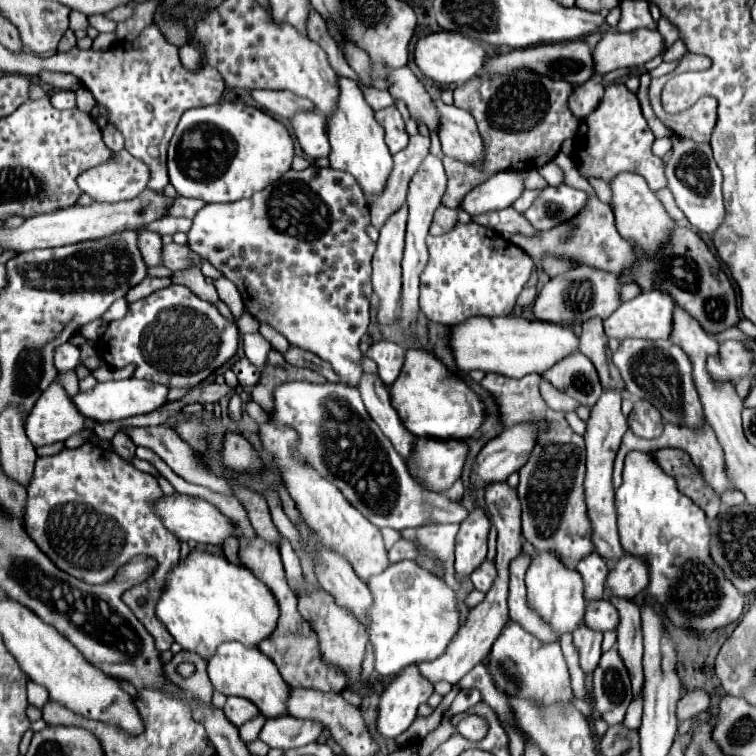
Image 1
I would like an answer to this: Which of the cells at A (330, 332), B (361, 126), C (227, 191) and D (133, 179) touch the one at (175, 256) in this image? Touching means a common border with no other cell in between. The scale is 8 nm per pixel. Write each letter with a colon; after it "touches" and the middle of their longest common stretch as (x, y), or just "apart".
A: touches (194, 252)
B: apart
C: apart
D: apart

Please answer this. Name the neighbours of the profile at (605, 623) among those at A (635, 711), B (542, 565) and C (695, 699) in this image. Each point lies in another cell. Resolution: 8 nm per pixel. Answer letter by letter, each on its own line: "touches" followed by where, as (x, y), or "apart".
A: apart
B: touches (584, 610)
C: apart

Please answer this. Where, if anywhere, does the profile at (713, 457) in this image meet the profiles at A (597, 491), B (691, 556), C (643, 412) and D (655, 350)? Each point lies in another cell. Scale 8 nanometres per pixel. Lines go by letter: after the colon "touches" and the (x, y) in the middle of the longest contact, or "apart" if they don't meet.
A: touches (621, 441)
B: touches (639, 450)
C: touches (646, 438)
D: touches (684, 425)

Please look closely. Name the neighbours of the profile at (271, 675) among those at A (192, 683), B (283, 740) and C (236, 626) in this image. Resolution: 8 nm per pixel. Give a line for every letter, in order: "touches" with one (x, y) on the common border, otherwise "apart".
A: touches (209, 677)
B: touches (277, 716)
C: touches (231, 641)

